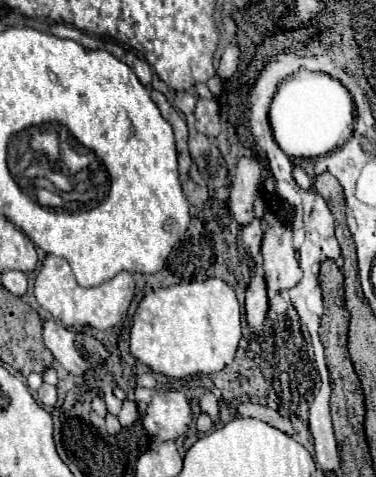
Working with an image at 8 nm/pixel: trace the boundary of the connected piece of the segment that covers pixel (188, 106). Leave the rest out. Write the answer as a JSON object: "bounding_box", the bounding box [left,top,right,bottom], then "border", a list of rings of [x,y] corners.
{"bounding_box":[175,92,195,114],"border":[[[177,92],[175,96],[175,106],[183,112],[183,114],[191,114],[195,110],[195,94],[193,92]]]}

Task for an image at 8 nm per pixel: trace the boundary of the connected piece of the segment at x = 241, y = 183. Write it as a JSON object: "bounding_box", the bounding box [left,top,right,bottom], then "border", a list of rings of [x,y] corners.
{"bounding_box":[228,156,261,226],"border":[[[255,156],[241,158],[237,164],[237,174],[233,178],[233,190],[230,190],[228,208],[233,218],[247,226],[255,214],[253,214],[253,200],[259,196],[259,184],[261,184],[261,164]]]}

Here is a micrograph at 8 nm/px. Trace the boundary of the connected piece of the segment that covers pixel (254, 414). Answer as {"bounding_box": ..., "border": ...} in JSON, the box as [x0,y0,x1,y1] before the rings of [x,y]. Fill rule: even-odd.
{"bounding_box":[237,402,293,434],"border":[[[247,402],[247,404],[241,404],[237,408],[237,414],[239,416],[251,416],[251,418],[259,418],[279,430],[283,430],[285,434],[293,434],[293,426],[291,426],[291,420],[289,418],[283,418],[279,416],[279,412],[267,408],[267,406],[261,406],[261,404],[253,404],[253,402]]]}

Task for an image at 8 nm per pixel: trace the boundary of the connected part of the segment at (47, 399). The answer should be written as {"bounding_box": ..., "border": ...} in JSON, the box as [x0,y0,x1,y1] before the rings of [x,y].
{"bounding_box":[37,384,57,406],"border":[[[43,384],[43,386],[37,390],[37,398],[39,398],[45,406],[55,406],[55,402],[57,402],[55,386],[51,386],[51,384]]]}

